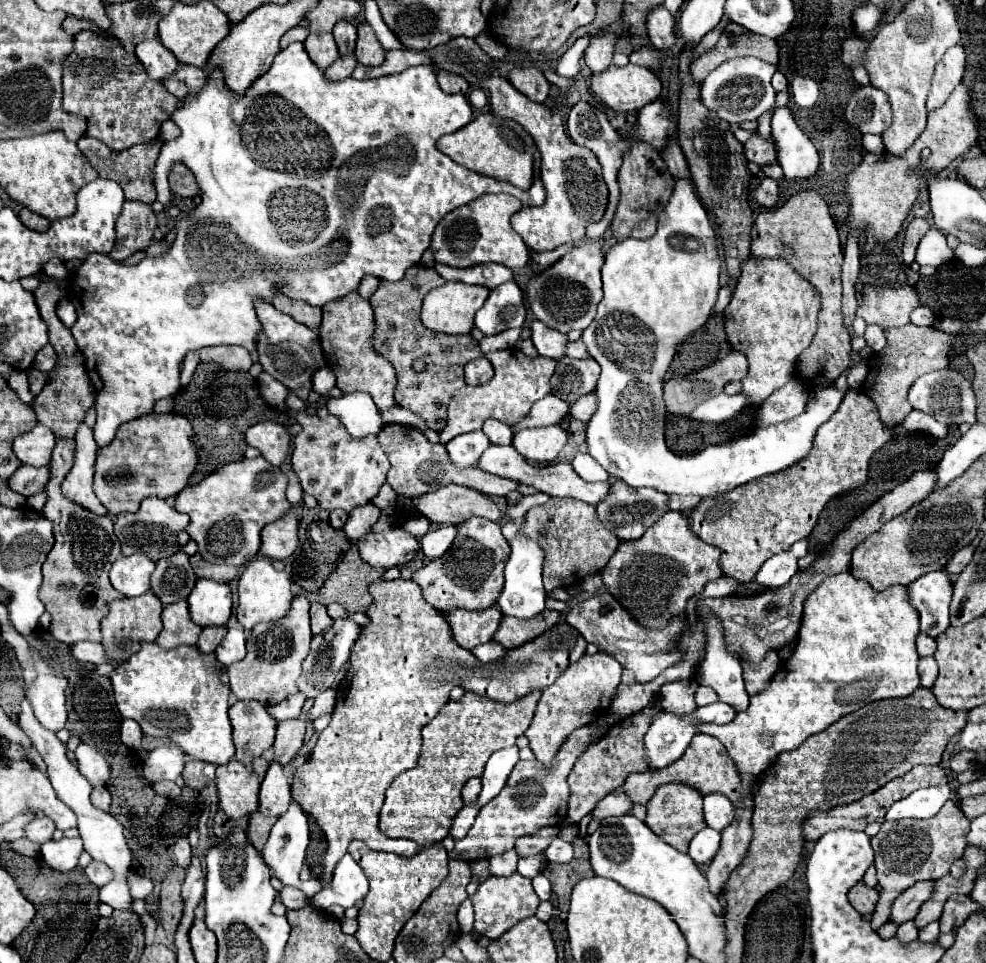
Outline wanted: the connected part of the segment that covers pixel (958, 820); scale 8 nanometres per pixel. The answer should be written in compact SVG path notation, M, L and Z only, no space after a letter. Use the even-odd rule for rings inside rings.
M945 801L941 811L931 819L901 819L901 821L881 823L879 833L871 837L871 847L875 851L877 879L881 885L881 897L875 905L875 915L871 919L873 931L877 931L881 925L887 923L889 907L901 891L909 889L917 881L925 879L935 881L949 873L953 861L957 861L967 847L965 841L967 827L969 819L961 813L961 809L953 801Z

